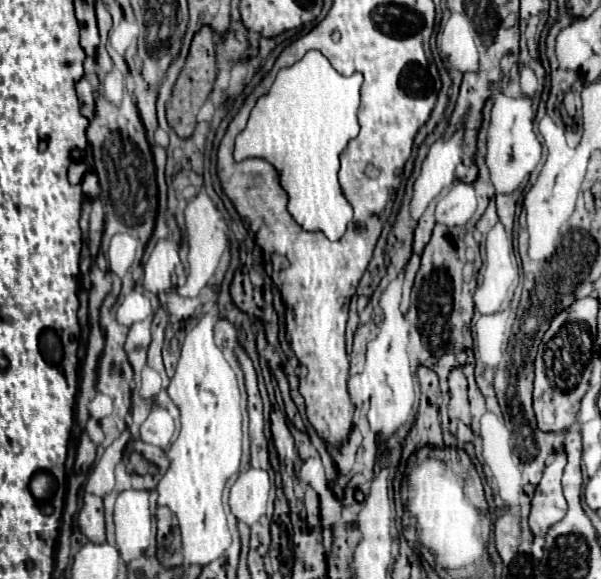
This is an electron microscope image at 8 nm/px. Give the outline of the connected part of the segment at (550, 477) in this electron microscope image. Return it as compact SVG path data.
M565 452L558 453L555 460L545 467L543 477L537 485L535 497L531 501L531 515L529 515L529 527L537 537L545 537L549 527L561 521L567 513L567 503L561 489L561 475L566 464Z

